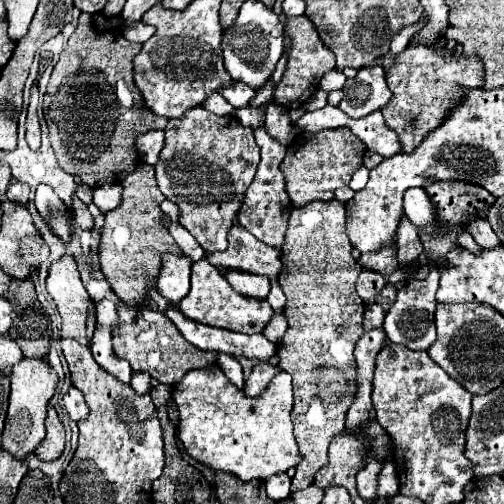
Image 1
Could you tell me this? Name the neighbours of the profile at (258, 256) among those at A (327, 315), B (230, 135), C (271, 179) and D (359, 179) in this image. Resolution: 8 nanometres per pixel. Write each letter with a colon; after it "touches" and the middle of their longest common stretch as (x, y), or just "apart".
A: touches (281, 263)
B: touches (227, 242)
C: touches (255, 236)
D: apart

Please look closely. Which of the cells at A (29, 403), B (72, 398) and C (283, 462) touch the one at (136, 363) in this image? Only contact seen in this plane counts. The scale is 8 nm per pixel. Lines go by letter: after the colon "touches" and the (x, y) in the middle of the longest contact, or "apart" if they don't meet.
A: apart
B: apart
C: touches (191, 369)

